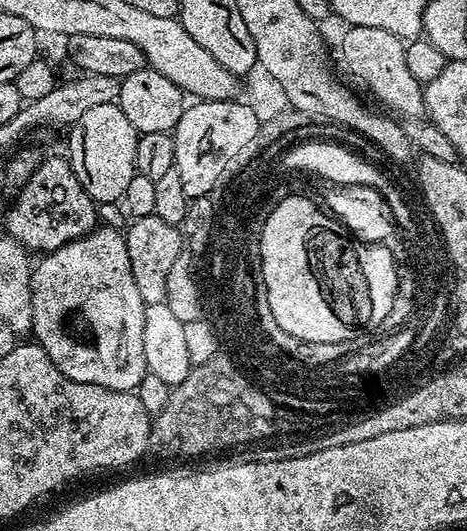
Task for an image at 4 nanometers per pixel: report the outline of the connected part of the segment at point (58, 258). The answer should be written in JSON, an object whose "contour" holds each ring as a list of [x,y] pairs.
{"contour":[[[109,227],[98,228],[61,248],[44,253],[31,272],[34,341],[45,348],[49,360],[69,376],[85,384],[101,384],[110,390],[134,391],[145,377],[145,306],[129,268],[127,240]]]}

